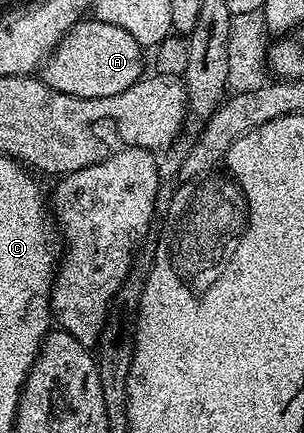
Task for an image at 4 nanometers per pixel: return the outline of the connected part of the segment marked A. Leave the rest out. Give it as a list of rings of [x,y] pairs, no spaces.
[[[83,18],[74,24],[72,30],[68,30],[62,41],[54,47],[54,51],[40,69],[40,79],[48,86],[52,86],[52,90],[60,90],[60,94],[72,94],[85,100],[108,98],[112,94],[128,90],[128,86],[143,79],[142,52],[143,45],[138,44],[136,38],[128,34],[128,30],[120,30],[120,26],[112,26],[97,18]]]

